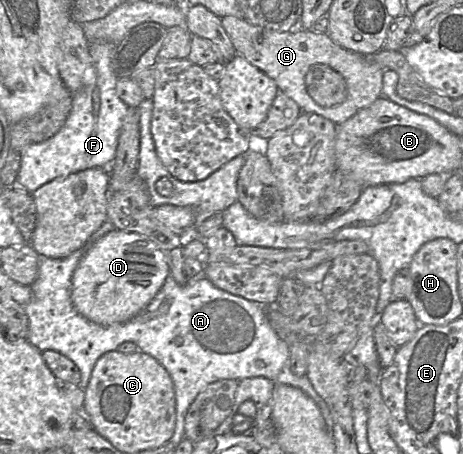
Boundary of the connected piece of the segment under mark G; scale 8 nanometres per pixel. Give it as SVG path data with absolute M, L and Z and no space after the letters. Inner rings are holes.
M225 16L221 18L221 23L230 37L236 53L272 78L278 90L294 100L302 112L318 114L337 126L382 96L384 69L373 62L368 62L365 55L344 49L335 43L326 32L318 33L302 29L300 26L287 32L275 31L253 25L244 18L235 16ZM317 63L330 66L344 77L347 85L347 96L341 104L324 108L308 94L305 76L309 68Z

